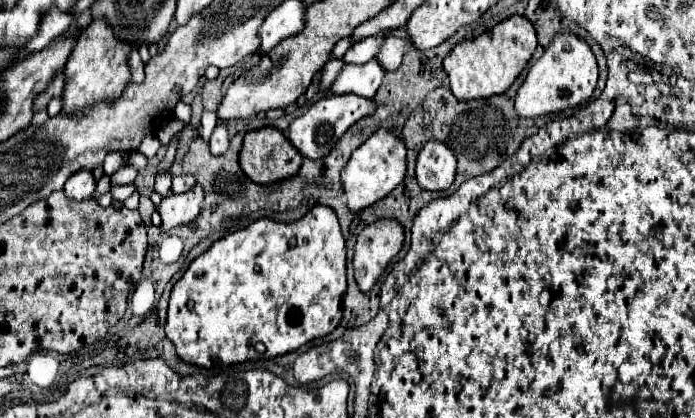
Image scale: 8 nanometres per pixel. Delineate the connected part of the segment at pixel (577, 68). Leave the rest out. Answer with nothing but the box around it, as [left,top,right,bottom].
[515,30,597,118]

